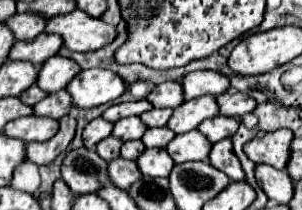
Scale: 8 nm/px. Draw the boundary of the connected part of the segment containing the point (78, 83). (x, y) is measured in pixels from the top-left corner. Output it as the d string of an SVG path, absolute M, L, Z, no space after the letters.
M85 69L77 73L65 89L73 99L73 113L75 113L77 109L89 109L115 101L125 91L125 83L113 71Z

